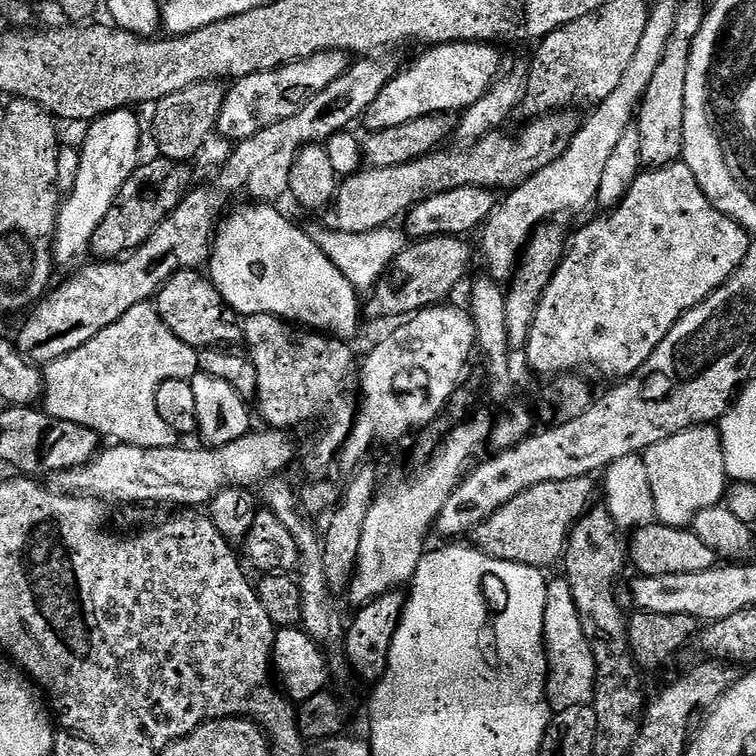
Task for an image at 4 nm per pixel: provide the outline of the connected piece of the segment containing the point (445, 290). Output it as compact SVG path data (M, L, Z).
M431 236L409 243L372 289L363 305L363 315L372 320L380 320L383 316L408 318L424 308L443 305L449 299L447 296L463 282L472 264L472 248L468 242L458 236Z

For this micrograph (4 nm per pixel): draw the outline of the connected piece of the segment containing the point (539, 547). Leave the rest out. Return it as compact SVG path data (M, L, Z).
M592 476L566 478L558 482L542 482L522 490L506 506L494 510L486 522L482 522L470 533L471 543L482 554L531 568L548 570L551 564L563 561L568 546L568 535L574 525L583 518L592 500L597 499L598 484Z

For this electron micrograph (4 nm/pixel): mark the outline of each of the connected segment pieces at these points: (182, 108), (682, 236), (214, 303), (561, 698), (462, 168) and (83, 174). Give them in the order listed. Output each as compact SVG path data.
M205 82L186 86L186 90L178 90L178 94L170 94L156 101L152 116L152 136L156 139L156 148L165 160L192 162L192 159L204 148L208 135L216 132L218 114L222 110L222 102L226 88L220 82Z
M683 162L641 171L617 208L589 222L571 237L556 273L541 296L528 335L528 364L547 378L597 368L608 382L628 379L658 350L662 338L694 306L718 290L742 267L753 237L733 216L718 210Z
M185 270L174 274L156 293L154 307L162 322L166 322L166 326L170 326L170 330L186 342L186 346L203 350L241 343L241 317L224 301L222 294L218 294L203 271Z
M566 580L549 581L547 588L546 611L543 619L544 645L548 656L547 700L549 709L553 713L568 710L573 706L591 703L593 692L596 689L597 663L590 648L589 640L582 633L581 619L574 604L573 594Z
M565 110L563 112L549 112L547 116L538 116L529 119L527 121L528 125L526 125L525 128L522 129L516 137L507 136L507 131L497 130L495 132L487 132L484 137L482 137L482 139L475 141L471 147L460 146L464 148L452 148L449 150L449 152L444 152L445 150L433 150L433 152L430 154L426 154L414 162L406 162L402 166L386 166L385 168L365 167L363 170L359 170L353 173L352 176L343 177L343 179L339 181L338 187L336 189L336 196L333 198L331 204L328 205L326 211L323 213L323 216L325 216L322 218L322 224L325 228L331 228L334 232L345 232L346 234L362 234L363 232L373 232L374 230L378 230L379 228L383 228L385 226L391 225L393 222L396 222L392 220L398 219L399 216L401 219L401 217L407 213L409 208L413 208L415 204L421 204L422 201L426 198L430 198L439 192L454 190L458 186L478 186L479 188L490 188L493 190L501 190L500 188L504 188L503 190L514 189L522 182L526 182L534 174L538 174L538 170L542 170L546 166L550 166L550 162L554 162L558 158L562 158L562 154L566 154L566 150L574 138L574 134L580 128L580 125L582 123L581 117L576 117L574 113L575 111L572 110Z
M119 108L105 116L100 116L87 125L84 145L79 145L81 166L78 168L77 182L71 192L63 197L56 223L56 242L54 260L57 265L68 264L89 251L94 230L98 230L102 218L114 206L118 190L126 186L130 174L141 163L140 157L140 120L135 111Z

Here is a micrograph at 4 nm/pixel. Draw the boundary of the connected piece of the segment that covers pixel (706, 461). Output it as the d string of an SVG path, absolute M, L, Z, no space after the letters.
M697 426L682 430L662 442L650 446L642 453L642 459L646 466L646 474L650 477L650 490L654 490L656 520L659 523L668 527L687 529L691 525L692 519L696 517L696 513L717 507L725 499L730 481L724 465L720 433L715 427Z

